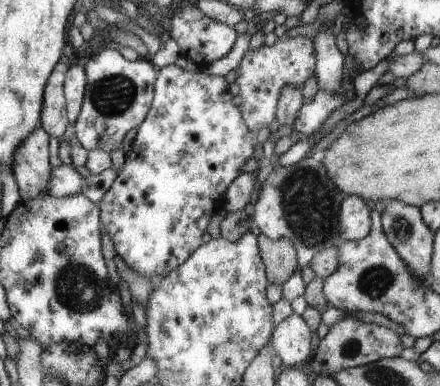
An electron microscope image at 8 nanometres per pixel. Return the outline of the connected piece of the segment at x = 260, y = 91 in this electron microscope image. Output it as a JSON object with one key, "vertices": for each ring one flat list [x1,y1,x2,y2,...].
{"vertices":[[298,35,295,38,278,38,274,46,263,45,255,52,247,51,244,59,235,69,237,71,236,83,239,85,243,97,241,110,249,130,257,133,263,126,271,126,276,118,280,94,289,85,301,87,305,80,316,72,316,45,312,38]]}

